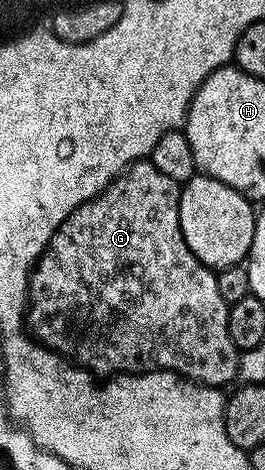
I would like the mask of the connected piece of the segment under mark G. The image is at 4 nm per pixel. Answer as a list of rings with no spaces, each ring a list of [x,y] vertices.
[[[141,159],[129,165],[120,176],[115,177],[105,189],[94,199],[78,206],[65,221],[44,248],[44,253],[32,267],[28,279],[28,299],[26,302],[26,328],[35,340],[48,349],[71,359],[77,366],[83,367],[96,375],[123,375],[125,373],[155,373],[167,371],[178,373],[190,381],[198,381],[202,385],[217,387],[231,386],[236,372],[240,369],[241,354],[234,347],[228,330],[229,302],[222,299],[222,291],[216,282],[217,274],[196,258],[194,251],[186,247],[186,239],[182,235],[180,222],[181,182],[170,179],[170,175],[162,175],[158,167],[150,159]]]

